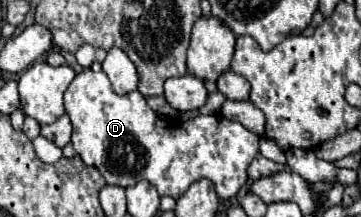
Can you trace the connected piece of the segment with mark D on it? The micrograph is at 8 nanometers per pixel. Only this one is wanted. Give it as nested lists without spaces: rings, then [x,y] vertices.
[[[84,69],[74,77],[70,87],[64,93],[64,107],[68,117],[72,119],[72,147],[82,157],[86,165],[94,165],[104,175],[106,183],[128,187],[138,183],[140,179],[148,179],[154,183],[160,195],[170,195],[174,199],[182,197],[184,191],[198,179],[206,177],[212,179],[216,185],[216,193],[220,199],[230,201],[240,187],[246,185],[248,175],[246,167],[250,165],[250,159],[258,153],[258,135],[244,129],[238,121],[228,121],[222,115],[198,115],[188,121],[188,131],[184,129],[182,121],[160,119],[146,103],[146,99],[138,93],[126,93],[118,95],[110,87],[110,79],[106,73],[94,73],[92,69]]]

